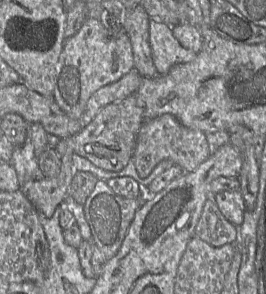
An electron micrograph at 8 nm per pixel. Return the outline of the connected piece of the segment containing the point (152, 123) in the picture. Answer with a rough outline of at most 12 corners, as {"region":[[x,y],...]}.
{"region":[[169,113],[144,120],[133,153],[141,178],[162,160],[192,172],[206,134]]}

